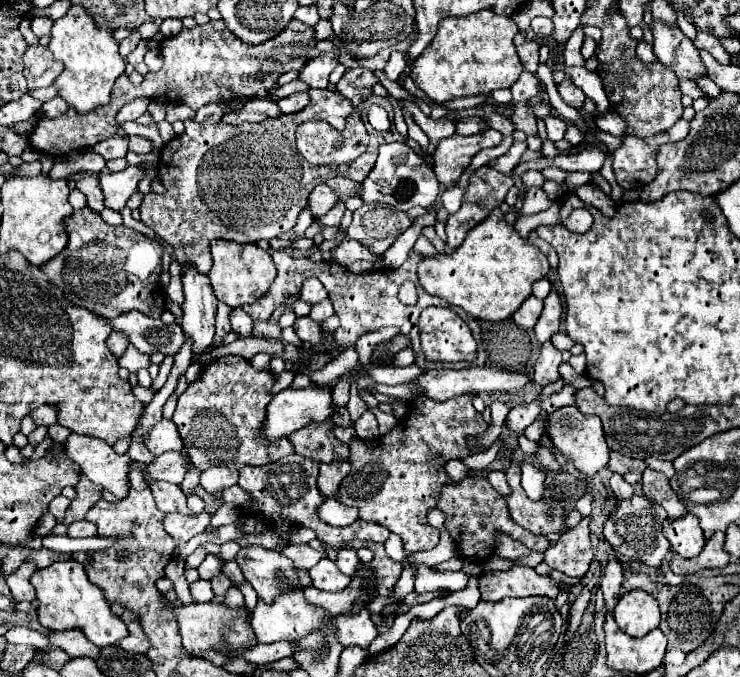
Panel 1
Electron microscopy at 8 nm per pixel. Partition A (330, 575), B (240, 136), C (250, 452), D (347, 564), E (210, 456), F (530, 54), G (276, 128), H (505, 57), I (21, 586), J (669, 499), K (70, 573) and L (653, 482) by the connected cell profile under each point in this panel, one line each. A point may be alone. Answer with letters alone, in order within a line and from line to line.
A
B G
C E
D
F
H
I
J L
K

